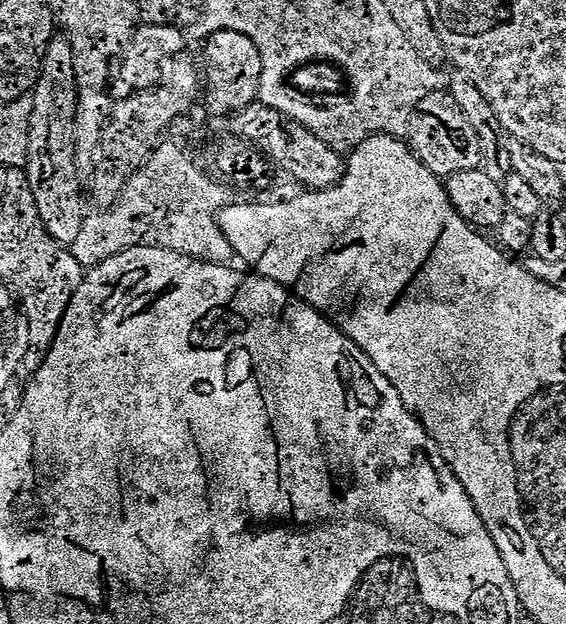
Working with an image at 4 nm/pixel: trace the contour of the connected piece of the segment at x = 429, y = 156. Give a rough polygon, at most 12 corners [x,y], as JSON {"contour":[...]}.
{"contour":[[444,89],[407,141],[440,179],[480,170],[474,120]]}

